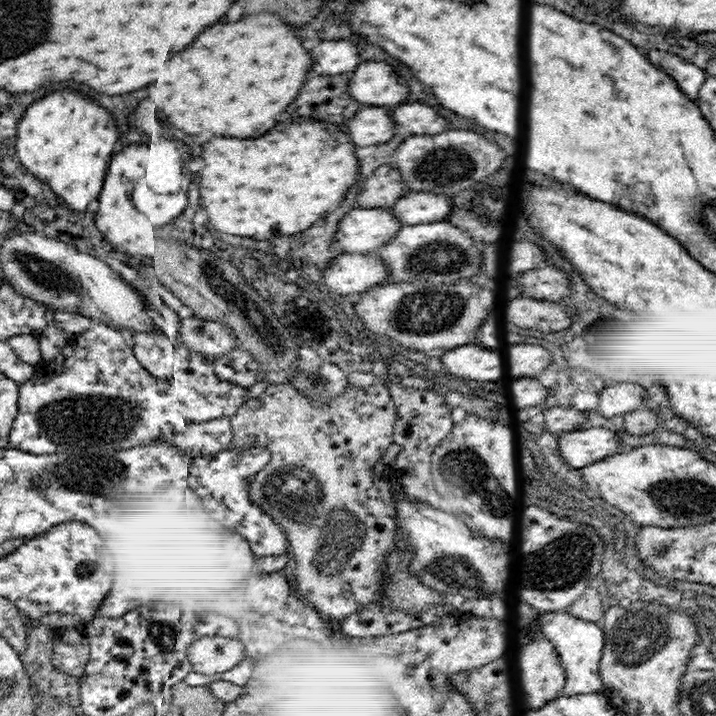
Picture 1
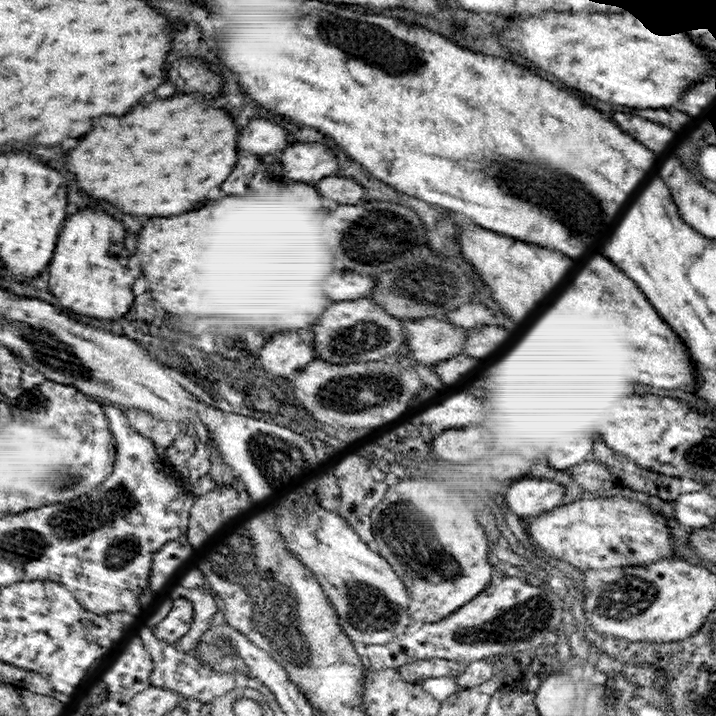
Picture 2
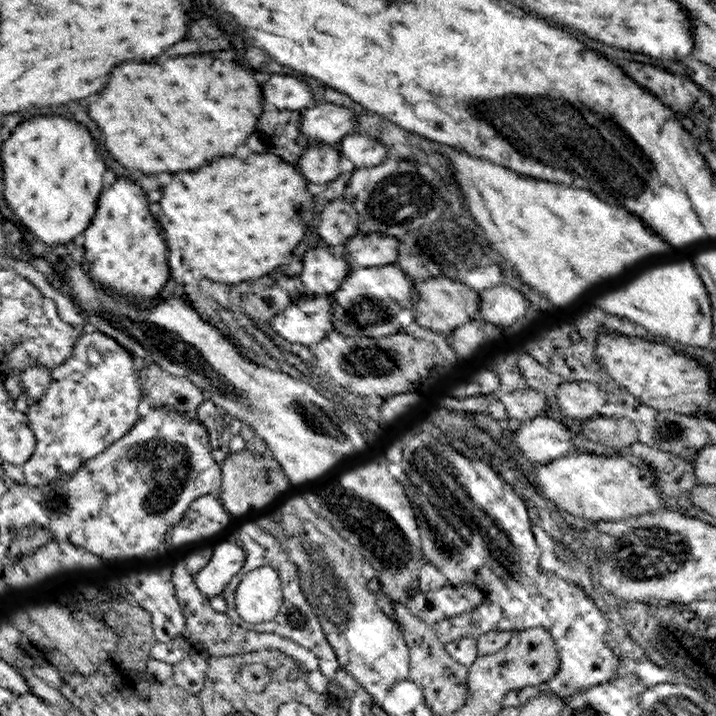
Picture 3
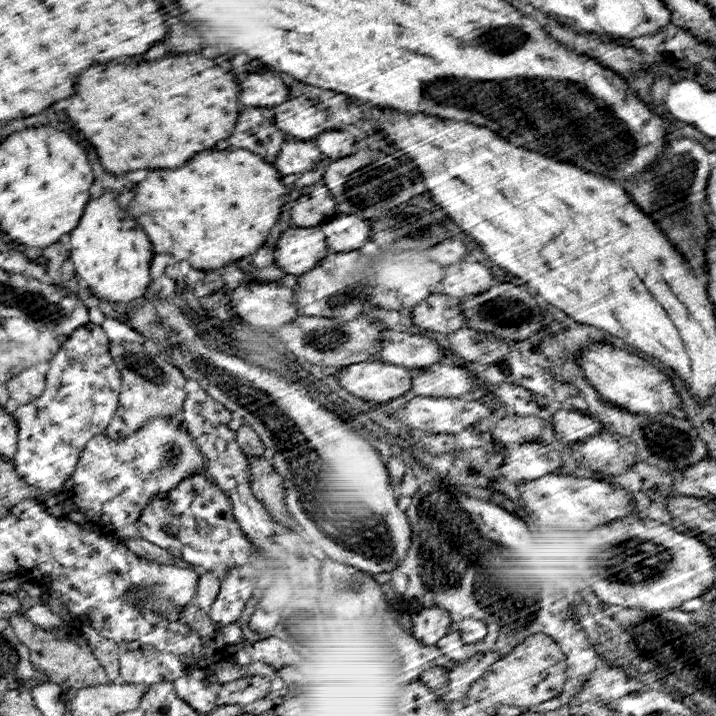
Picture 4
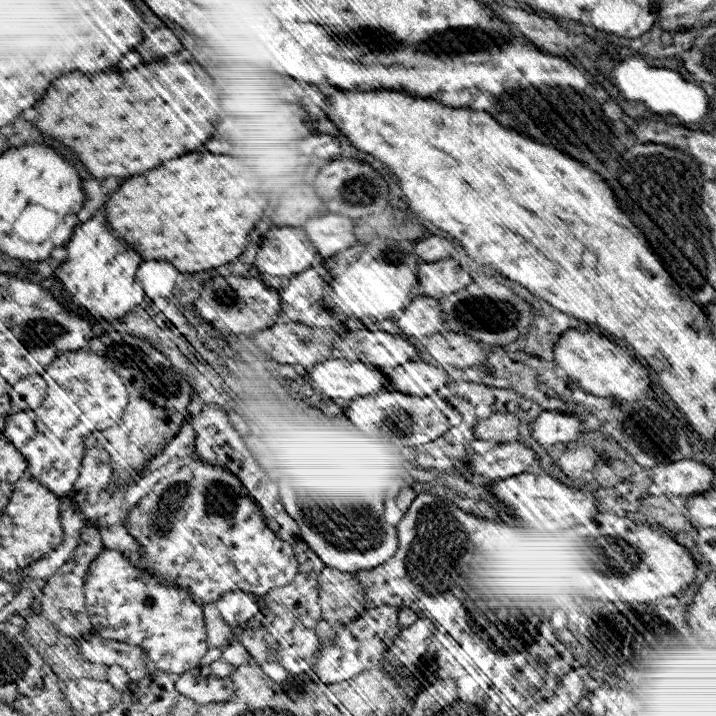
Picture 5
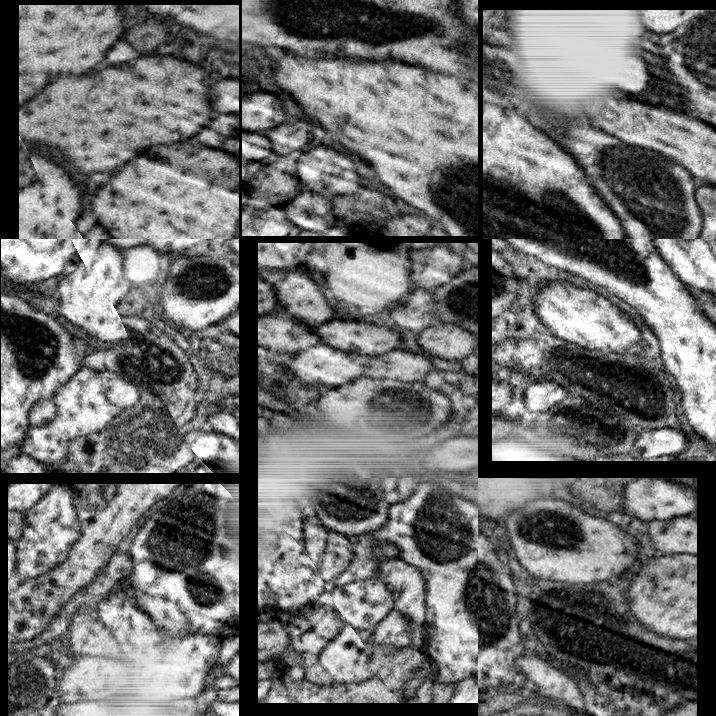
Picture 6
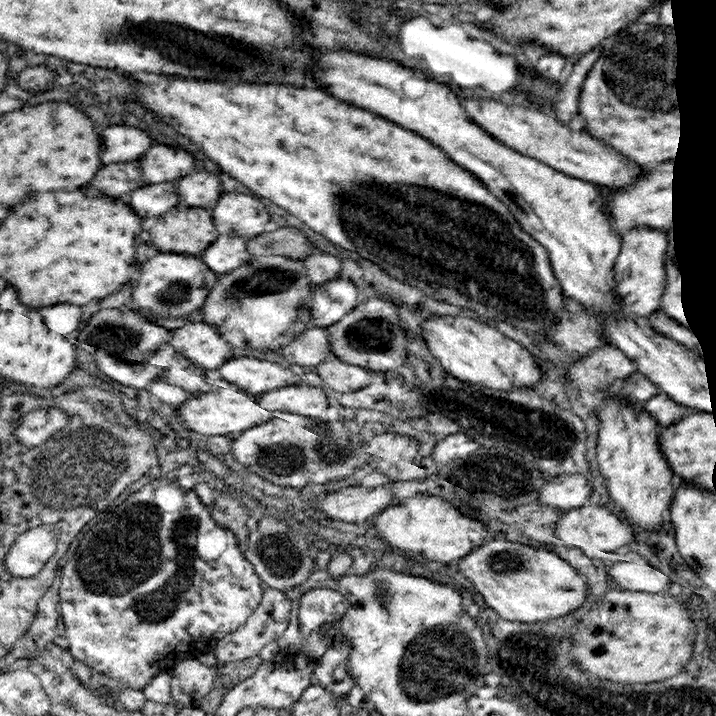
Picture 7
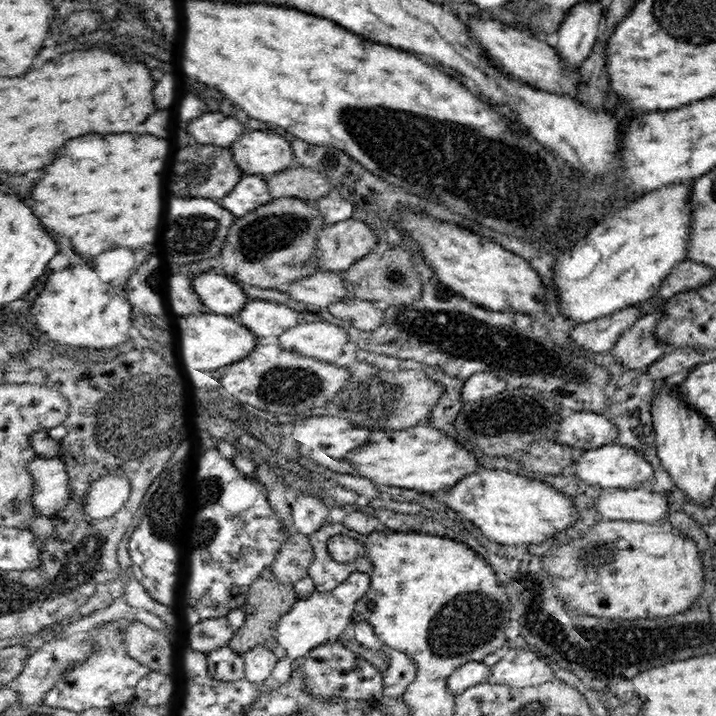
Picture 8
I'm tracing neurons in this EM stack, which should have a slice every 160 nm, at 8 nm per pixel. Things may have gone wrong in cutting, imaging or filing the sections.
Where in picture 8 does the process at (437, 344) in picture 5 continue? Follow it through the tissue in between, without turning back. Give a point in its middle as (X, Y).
(361, 315)

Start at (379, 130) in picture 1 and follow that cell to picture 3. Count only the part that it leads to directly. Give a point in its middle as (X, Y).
(322, 164)

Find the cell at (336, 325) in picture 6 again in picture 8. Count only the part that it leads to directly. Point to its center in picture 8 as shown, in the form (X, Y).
(267, 320)

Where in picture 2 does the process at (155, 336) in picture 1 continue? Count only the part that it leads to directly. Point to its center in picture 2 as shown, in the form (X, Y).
(101, 547)

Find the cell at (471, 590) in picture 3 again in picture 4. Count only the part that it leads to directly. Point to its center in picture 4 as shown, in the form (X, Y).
(430, 624)

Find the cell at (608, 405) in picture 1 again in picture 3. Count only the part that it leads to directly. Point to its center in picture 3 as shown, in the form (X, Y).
(584, 401)

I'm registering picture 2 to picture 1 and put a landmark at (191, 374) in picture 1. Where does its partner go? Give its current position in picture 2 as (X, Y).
(157, 455)

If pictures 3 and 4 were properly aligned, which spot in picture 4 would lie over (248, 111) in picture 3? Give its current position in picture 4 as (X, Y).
(245, 105)

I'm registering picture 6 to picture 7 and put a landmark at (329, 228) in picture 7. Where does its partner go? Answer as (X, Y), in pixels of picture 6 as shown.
(401, 187)

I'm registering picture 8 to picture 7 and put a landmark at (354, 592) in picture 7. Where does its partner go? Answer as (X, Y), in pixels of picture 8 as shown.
(391, 538)

